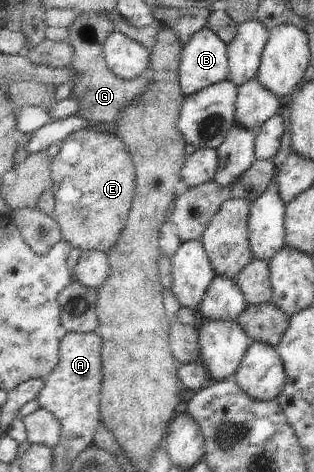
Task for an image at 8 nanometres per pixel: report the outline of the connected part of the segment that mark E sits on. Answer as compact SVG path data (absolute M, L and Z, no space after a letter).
M84 128L69 134L61 143L61 149L52 158L52 189L54 193L54 220L59 224L61 240L68 241L73 248L83 251L113 249L119 233L128 220L134 200L136 167L132 157L125 151L126 145L121 138L103 128Z

